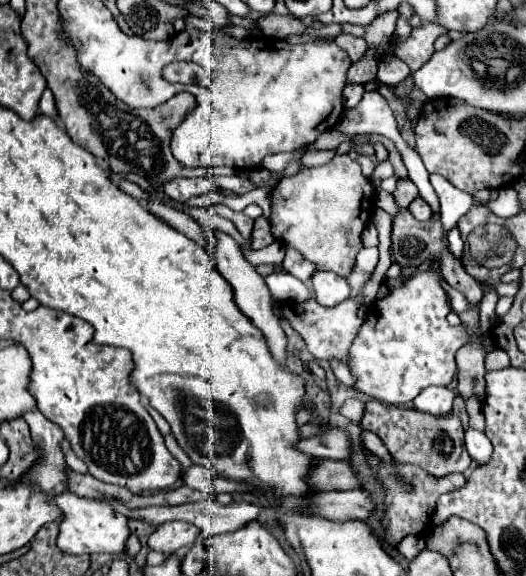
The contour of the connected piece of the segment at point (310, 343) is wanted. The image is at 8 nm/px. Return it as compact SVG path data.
M313 297L307 299L307 301L281 301L279 303L279 313L303 337L309 353L313 357L323 359L323 361L329 361L333 357L337 357L341 361L347 361L349 345L355 339L359 327L363 325L363 319L357 317L357 303L355 303L353 297L341 301L335 307L323 307Z

